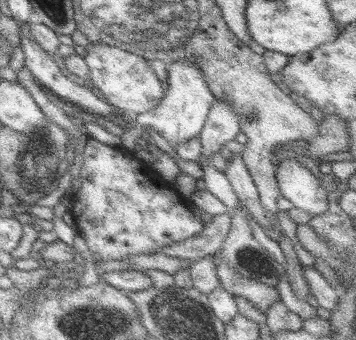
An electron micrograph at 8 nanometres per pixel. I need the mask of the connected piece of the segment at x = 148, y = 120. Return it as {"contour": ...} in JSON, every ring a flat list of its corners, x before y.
{"contour":[[183,59,171,61,166,64,166,75,166,92,163,97,150,111,137,114,133,124,150,127,166,141,168,146,172,146,197,137,207,118,208,109,214,102,214,96,193,61,183,61]]}

